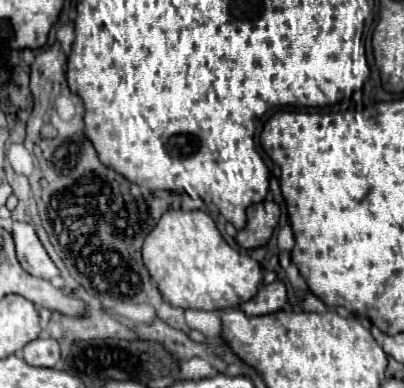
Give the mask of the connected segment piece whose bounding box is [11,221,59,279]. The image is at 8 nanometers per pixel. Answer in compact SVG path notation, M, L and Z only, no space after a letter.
M15 221L11 233L13 233L15 247L17 247L17 259L27 273L41 277L41 279L53 279L59 275L59 269L55 267L45 247L41 245L33 225Z

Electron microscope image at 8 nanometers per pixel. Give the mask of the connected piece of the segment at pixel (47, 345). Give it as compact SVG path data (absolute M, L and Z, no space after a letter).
M51 337L35 339L23 347L23 359L33 367L55 367L59 357L59 343Z

